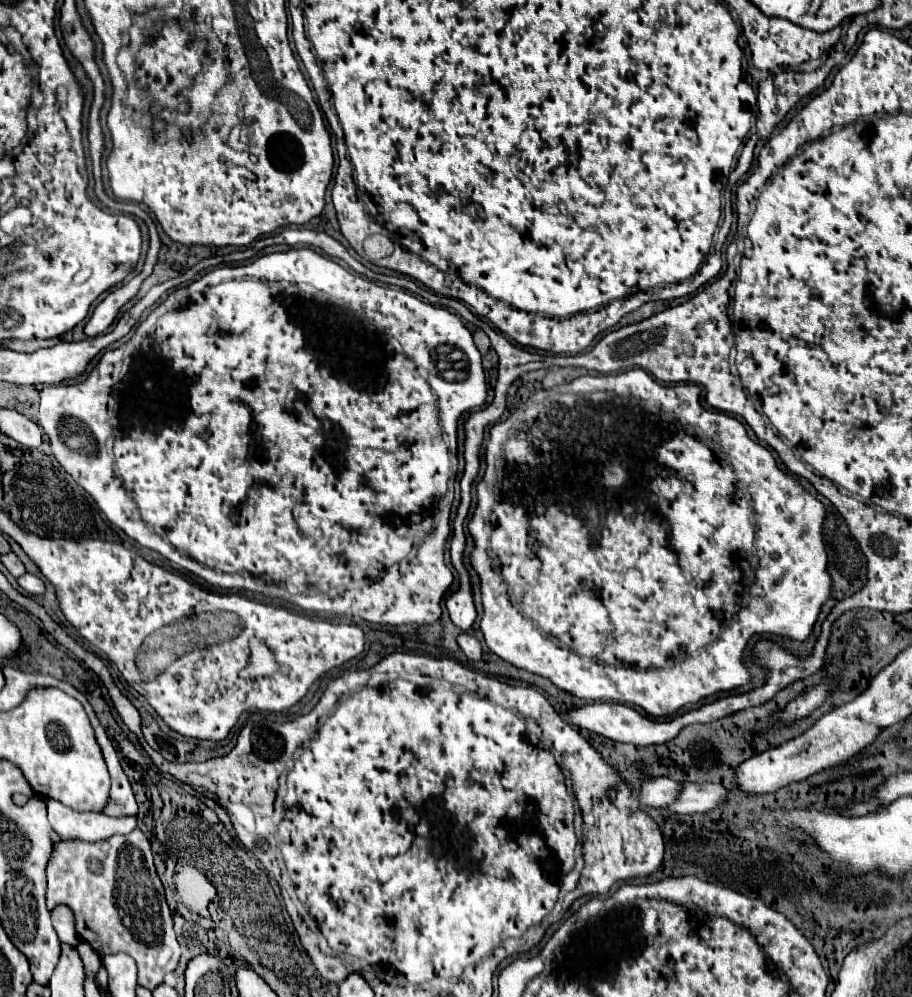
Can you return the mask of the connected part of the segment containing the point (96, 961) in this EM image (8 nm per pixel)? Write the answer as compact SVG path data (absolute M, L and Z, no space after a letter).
M78 942L76 950L78 950L80 958L82 958L86 978L96 980L96 974L98 974L98 970L100 970L100 956L98 956L98 954L94 954L94 950L92 950L90 946L86 946L86 942Z

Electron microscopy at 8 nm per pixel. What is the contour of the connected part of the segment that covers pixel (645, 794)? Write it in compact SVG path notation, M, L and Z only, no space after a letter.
M662 776L662 778L646 778L642 788L640 788L638 802L642 806L666 808L666 806L672 806L676 802L680 792L682 792L682 784L674 782L674 780L666 778L666 776Z

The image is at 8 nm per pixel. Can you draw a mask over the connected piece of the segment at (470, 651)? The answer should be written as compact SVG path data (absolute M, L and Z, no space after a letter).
M462 632L462 634L458 634L456 642L458 642L460 650L462 650L470 660L480 660L480 658L482 658L482 646L480 646L480 642L478 642L472 634Z

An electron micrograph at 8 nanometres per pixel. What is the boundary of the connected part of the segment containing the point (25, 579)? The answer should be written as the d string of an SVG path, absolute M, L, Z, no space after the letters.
M22 574L18 578L20 588L24 588L28 594L44 594L44 582L38 576L32 574Z

